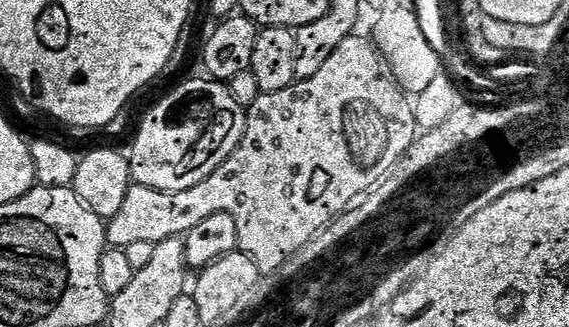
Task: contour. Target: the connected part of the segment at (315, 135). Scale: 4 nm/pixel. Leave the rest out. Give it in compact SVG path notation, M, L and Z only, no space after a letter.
M354 35L343 39L343 43L339 43L339 47L335 47L335 52L332 53L331 59L327 59L327 63L323 63L323 67L319 67L319 71L315 71L315 75L311 75L311 79L297 81L283 91L262 93L259 99L255 99L255 103L248 106L247 109L245 134L241 140L241 146L203 183L195 183L195 187L187 187L187 191L155 191L146 185L130 184L127 191L127 199L123 201L123 207L119 209L119 215L108 218L108 244L124 250L127 247L131 247L131 243L166 241L172 237L184 238L186 233L189 233L195 227L199 227L199 223L203 223L203 219L211 219L211 215L216 213L227 213L235 219L240 252L246 253L257 264L257 268L261 270L262 274L276 274L277 269L283 267L285 261L295 255L295 251L299 251L316 233L326 229L339 214L346 213L348 209L353 208L355 203L360 202L366 194L376 189L377 185L373 181L361 181L361 169L363 169L363 173L369 173L365 169L373 171L373 167L393 168L395 163L393 144L396 143L397 137L408 135L408 125L409 123L411 125L411 122L414 120L414 106L411 104L410 98L395 79L391 67L385 61L385 56L378 51L376 44L368 36L365 37Z

